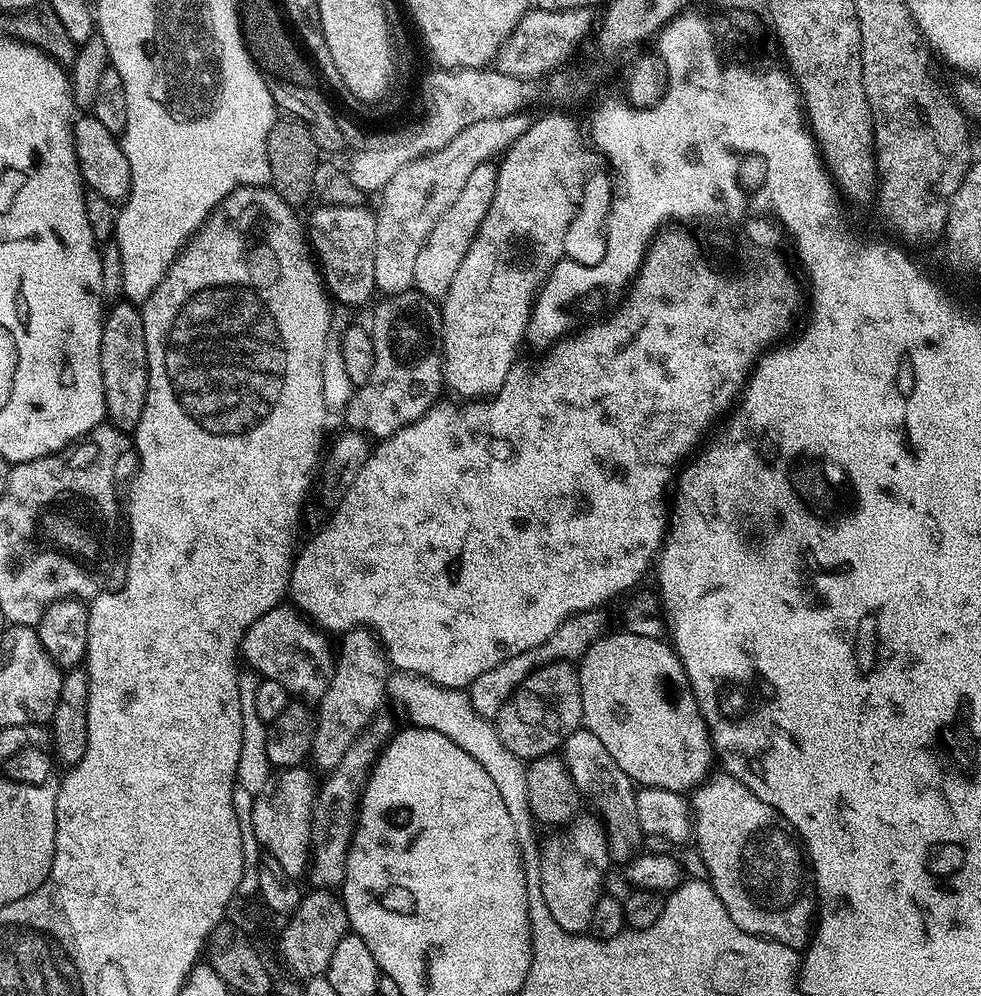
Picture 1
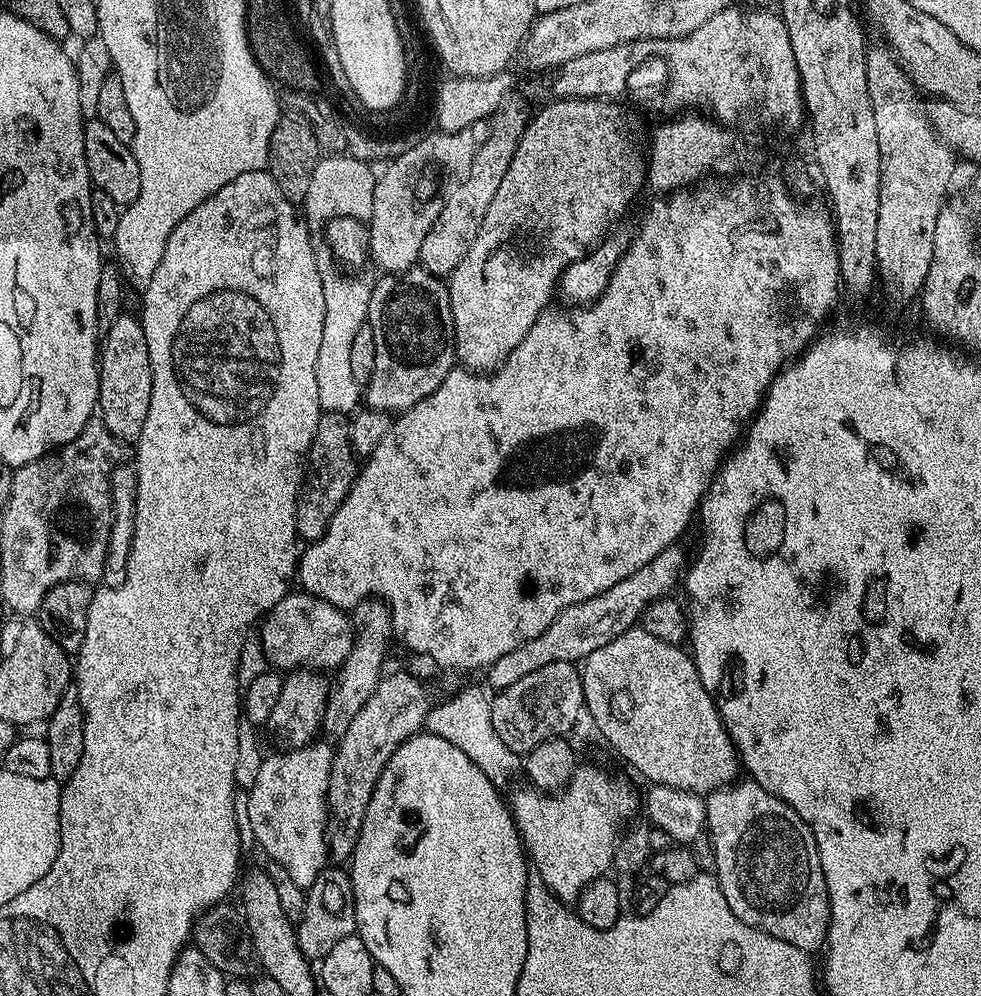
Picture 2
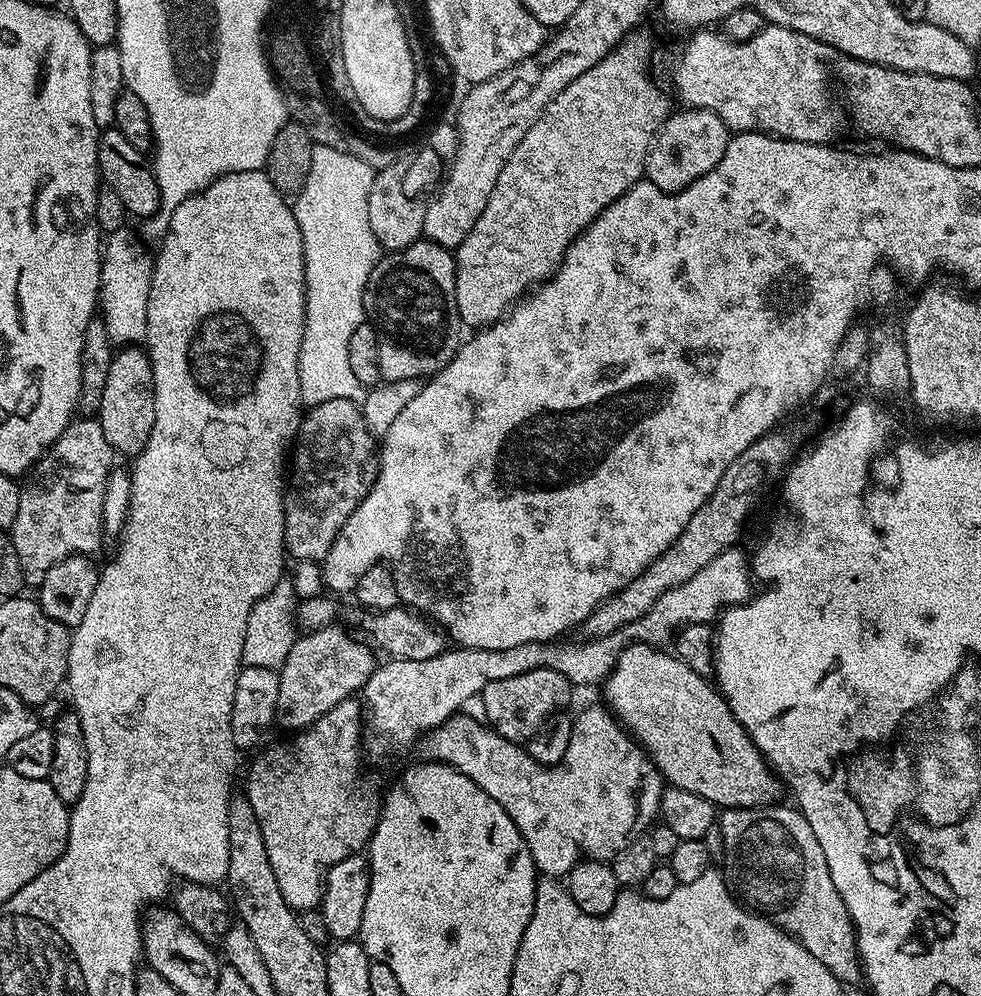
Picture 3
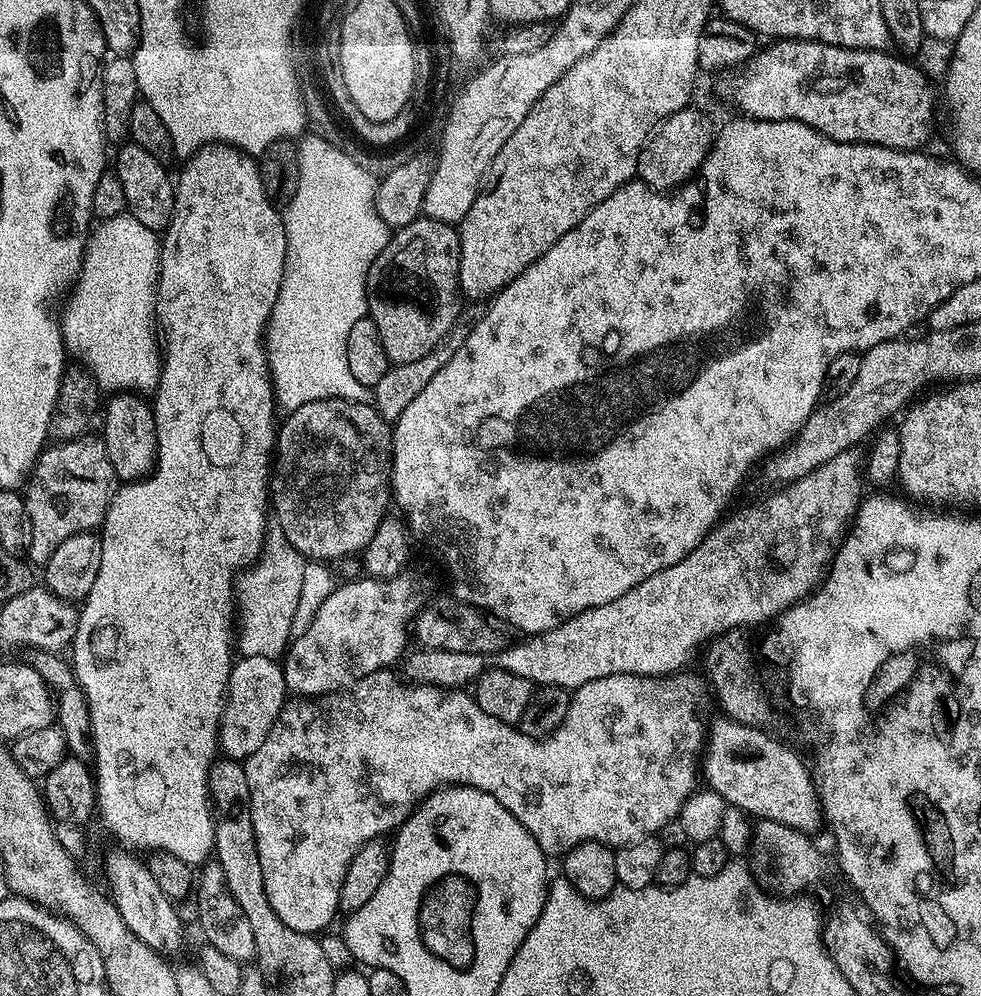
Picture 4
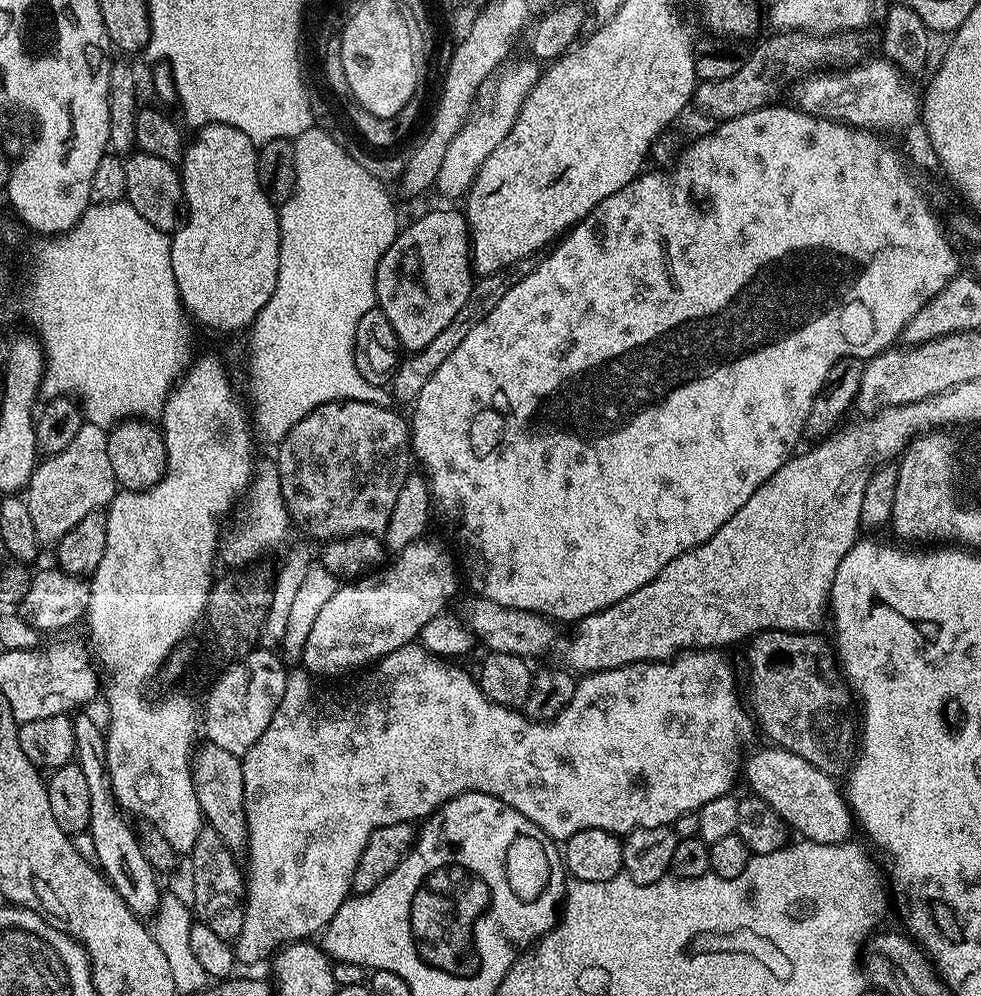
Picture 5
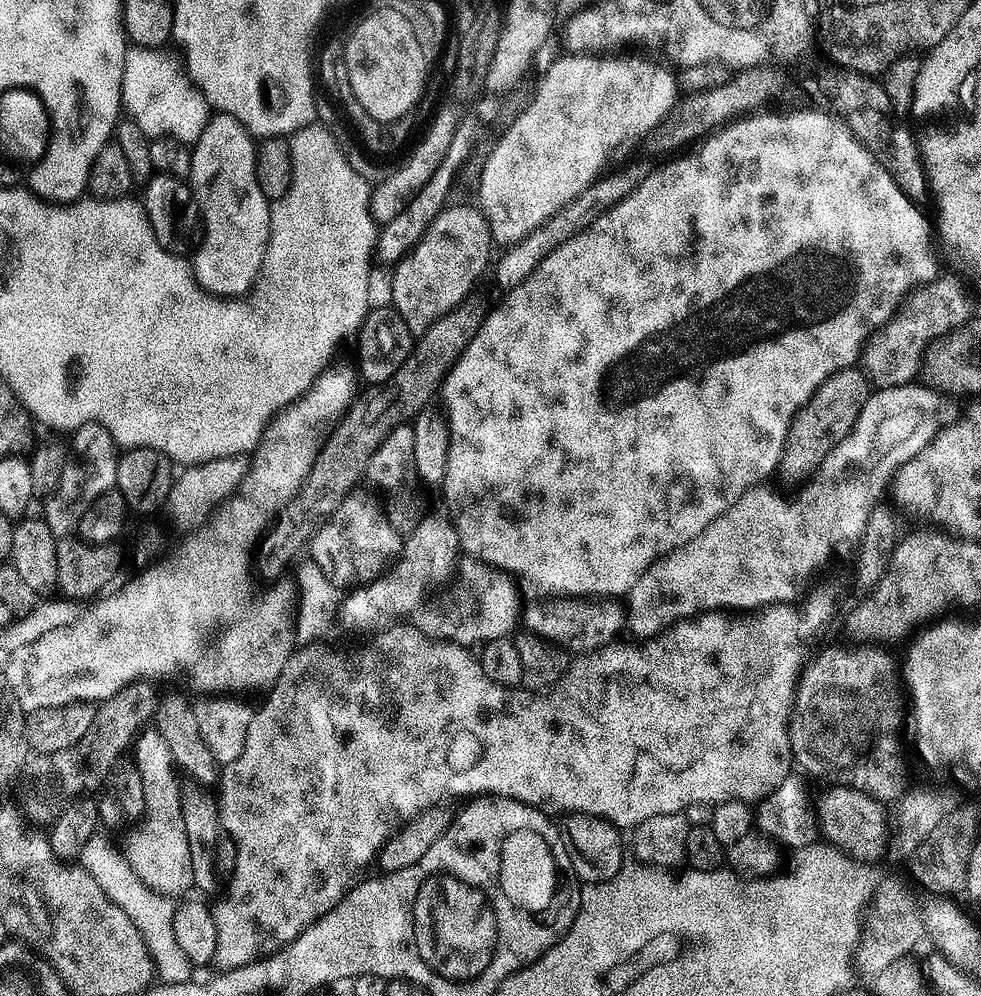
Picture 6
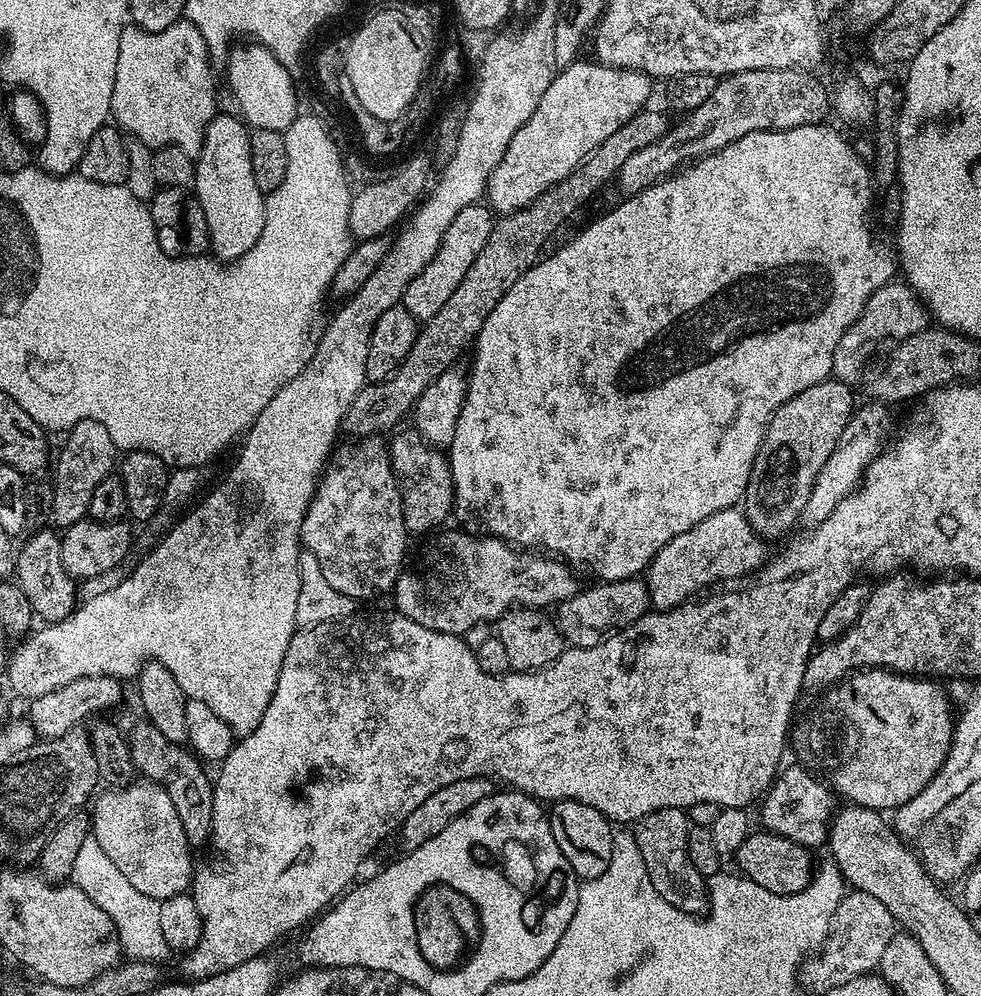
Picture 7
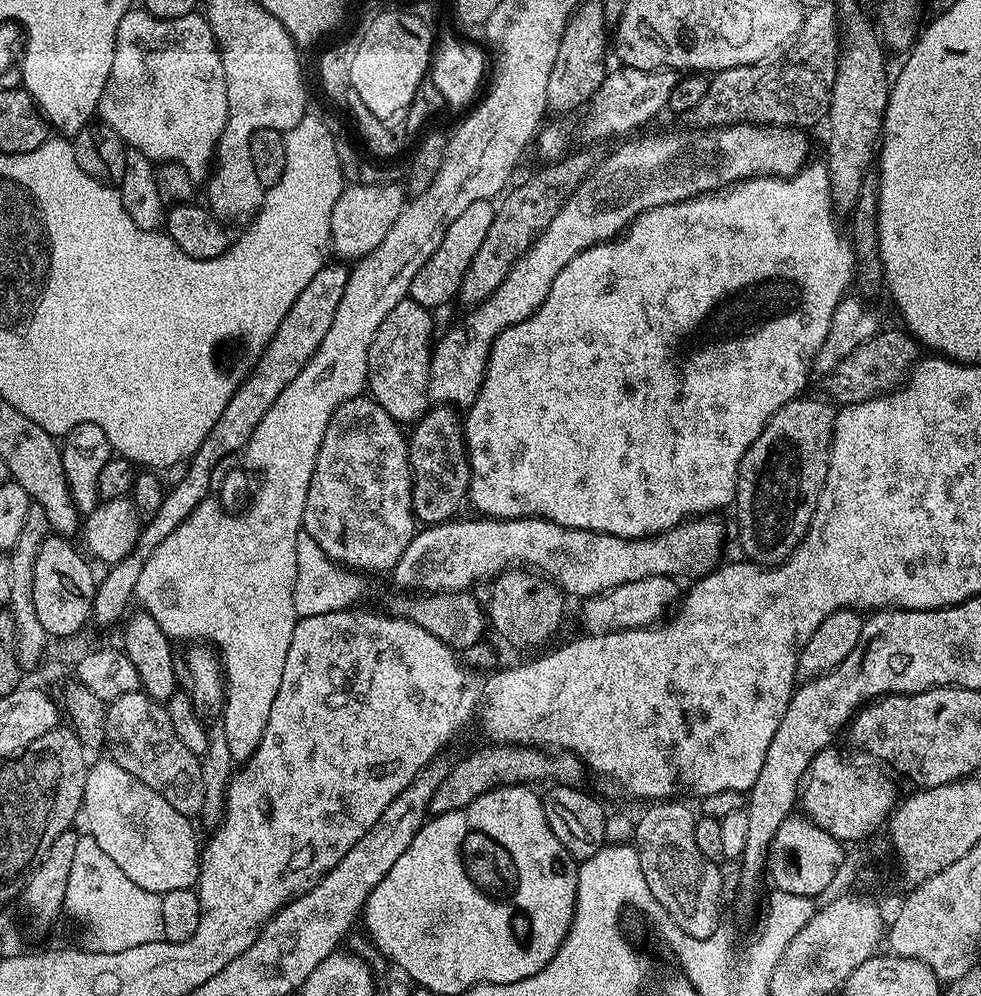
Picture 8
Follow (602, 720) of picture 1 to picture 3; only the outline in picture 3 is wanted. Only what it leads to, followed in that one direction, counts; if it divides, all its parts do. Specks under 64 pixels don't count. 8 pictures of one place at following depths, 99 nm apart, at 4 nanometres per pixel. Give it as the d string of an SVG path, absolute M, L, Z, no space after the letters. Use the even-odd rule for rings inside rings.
M629 643L620 651L612 673L603 681L607 707L613 716L641 745L660 769L665 781L673 788L690 790L716 805L717 809L759 808L781 799L782 781L764 755L754 746L746 730L732 716L727 700L709 677L694 674L686 662L660 646Z

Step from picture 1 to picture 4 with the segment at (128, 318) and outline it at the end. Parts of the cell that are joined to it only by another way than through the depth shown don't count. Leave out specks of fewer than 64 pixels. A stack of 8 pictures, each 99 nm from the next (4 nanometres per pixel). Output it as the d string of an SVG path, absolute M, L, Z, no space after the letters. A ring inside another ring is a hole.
M125 390L110 396L102 412L104 426L101 439L107 450L107 457L114 466L115 474L123 483L135 483L144 479L155 467L157 452L157 434L155 411L148 403L140 398L139 393Z

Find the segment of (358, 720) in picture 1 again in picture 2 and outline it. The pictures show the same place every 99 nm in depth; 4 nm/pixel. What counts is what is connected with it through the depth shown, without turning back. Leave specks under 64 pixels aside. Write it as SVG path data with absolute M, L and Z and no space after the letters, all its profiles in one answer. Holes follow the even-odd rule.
M369 598L357 604L351 609L350 619L352 621L352 649L350 654L340 663L338 671L335 673L336 684L331 685L328 693L328 705L324 711L323 731L329 732L333 738L339 738L346 734L346 729L350 727L350 722L354 722L354 717L362 706L374 694L374 690L380 684L385 675L384 655L387 654L386 640L393 637L392 631L392 611L388 605L379 598Z

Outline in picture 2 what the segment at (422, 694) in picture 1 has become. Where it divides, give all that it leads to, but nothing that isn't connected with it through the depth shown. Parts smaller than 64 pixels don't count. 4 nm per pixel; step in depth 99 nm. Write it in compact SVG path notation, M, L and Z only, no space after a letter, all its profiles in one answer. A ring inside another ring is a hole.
M464 688L457 696L444 700L441 704L433 703L424 719L424 728L433 732L438 738L446 738L453 746L458 746L466 758L470 758L497 786L504 786L511 772L519 773L522 768L521 757L502 738L498 738L498 730L494 730L492 721L492 701L483 696L476 688Z

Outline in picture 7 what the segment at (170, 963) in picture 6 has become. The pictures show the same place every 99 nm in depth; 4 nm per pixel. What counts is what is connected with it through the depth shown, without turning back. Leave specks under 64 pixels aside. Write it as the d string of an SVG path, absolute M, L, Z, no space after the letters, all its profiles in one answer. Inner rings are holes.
M89 834L86 842L82 842L78 850L74 870L71 874L77 888L81 888L114 922L116 932L120 936L120 946L125 957L145 962L161 962L170 956L170 949L166 944L166 938L162 936L162 925L158 923L159 903L153 897L142 894L142 890L134 890L130 878L106 858L106 850L98 846L95 836Z

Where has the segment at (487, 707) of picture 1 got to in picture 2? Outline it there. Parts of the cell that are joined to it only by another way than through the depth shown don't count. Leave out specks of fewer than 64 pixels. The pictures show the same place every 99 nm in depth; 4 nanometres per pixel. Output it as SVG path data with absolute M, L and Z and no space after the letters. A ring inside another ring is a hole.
M679 543L671 544L662 550L662 554L646 562L642 570L636 570L630 574L630 578L624 578L617 585L610 586L610 590L602 590L602 594L586 598L586 602L566 606L566 610L562 610L558 618L554 618L554 622L550 622L550 626L538 634L538 638L530 638L522 646L510 650L510 654L502 654L498 662L488 665L486 675L489 686L492 690L512 686L518 682L518 678L526 678L526 674L534 674L534 670L542 670L542 666L550 666L554 662L583 662L590 654L594 654L594 650L606 646L606 642L614 642L618 634L626 634L626 630L637 627L645 610L655 600L672 596L681 583L690 556L680 547Z

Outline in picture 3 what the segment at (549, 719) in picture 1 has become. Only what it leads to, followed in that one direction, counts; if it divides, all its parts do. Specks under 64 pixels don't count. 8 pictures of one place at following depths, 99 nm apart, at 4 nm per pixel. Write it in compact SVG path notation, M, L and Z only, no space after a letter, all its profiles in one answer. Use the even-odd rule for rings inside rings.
M535 668L515 678L502 678L499 682L490 682L480 691L482 703L486 705L486 723L499 736L523 745L539 730L542 722L557 710L567 709L572 700L574 685L558 670Z

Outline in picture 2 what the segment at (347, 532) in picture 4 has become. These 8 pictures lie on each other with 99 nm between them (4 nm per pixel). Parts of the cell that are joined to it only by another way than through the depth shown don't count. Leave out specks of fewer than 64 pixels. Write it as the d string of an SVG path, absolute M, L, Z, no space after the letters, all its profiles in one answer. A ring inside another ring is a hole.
M324 412L318 422L318 430L314 430L314 442L306 457L306 471L302 477L300 494L296 497L296 534L301 541L317 540L324 533L330 518L334 518L338 506L342 506L356 480L358 457L352 450L349 423L347 415Z

